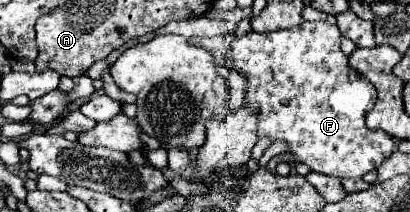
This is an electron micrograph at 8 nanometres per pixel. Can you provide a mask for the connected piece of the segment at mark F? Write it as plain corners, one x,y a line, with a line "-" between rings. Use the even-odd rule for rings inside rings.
302,22
300,26
292,26
288,30
278,30
278,32
270,32
270,34
258,34
258,32
250,32
242,38
234,38
232,46
226,52
226,60
232,64
232,70
238,70
244,78
246,78
246,88
244,88
244,104
254,108
254,112
258,114
258,128
256,134
258,138
272,138
272,140
284,140
288,142
288,154
294,156
294,160
288,160
288,166
296,166
296,164
306,164
312,172
320,172
326,176
336,176
336,178
360,178
370,170
376,170
392,152
394,152
394,138
390,134
384,134
382,130
370,130
364,124
366,114
372,110
372,104
376,102
376,88
372,82
364,80
350,64
348,64
348,56
344,56
344,52
340,50
340,30
328,22

